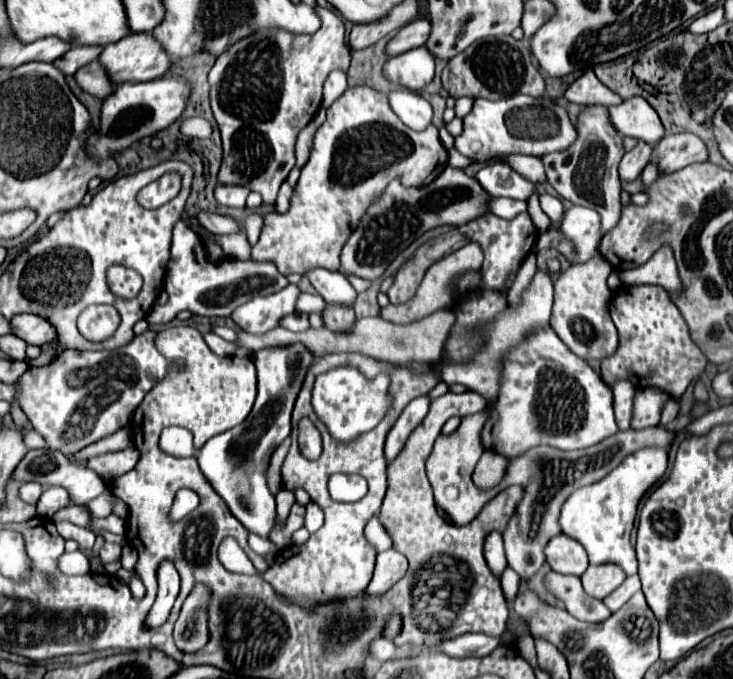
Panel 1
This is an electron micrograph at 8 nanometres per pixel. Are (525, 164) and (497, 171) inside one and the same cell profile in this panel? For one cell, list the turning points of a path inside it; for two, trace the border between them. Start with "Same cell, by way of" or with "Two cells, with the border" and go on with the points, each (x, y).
Two cells, with the border (499, 159), (508, 163), (517, 173), (520, 173), (523, 177), (536, 184)

